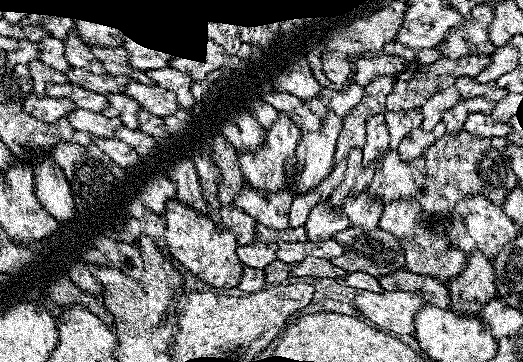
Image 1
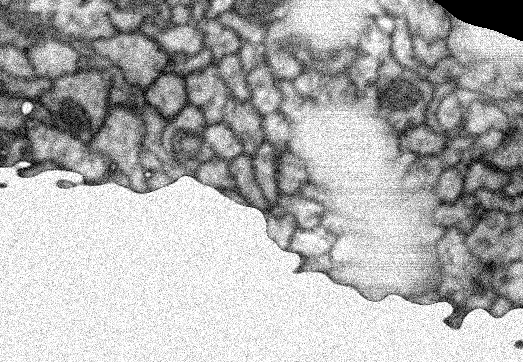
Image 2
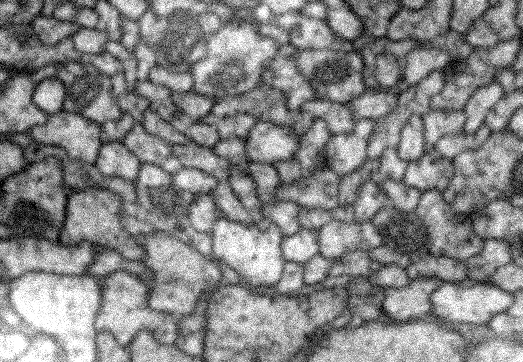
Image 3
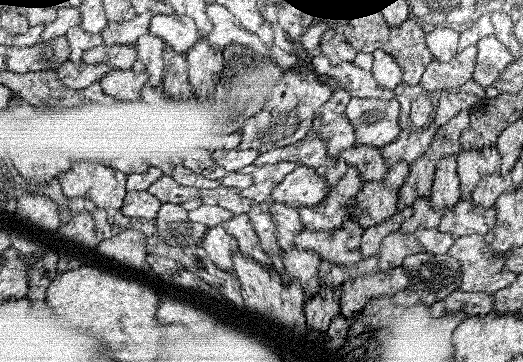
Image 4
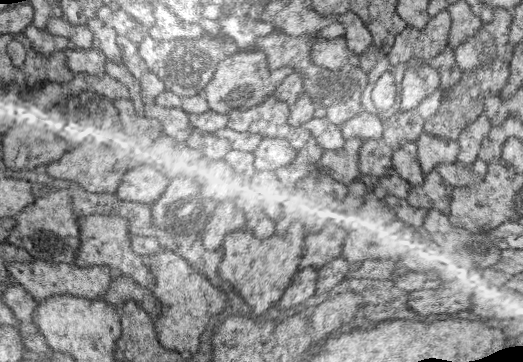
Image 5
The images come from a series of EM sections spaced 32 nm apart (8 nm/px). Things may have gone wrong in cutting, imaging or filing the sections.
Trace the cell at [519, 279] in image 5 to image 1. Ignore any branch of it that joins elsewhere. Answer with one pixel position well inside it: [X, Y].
[503, 321]

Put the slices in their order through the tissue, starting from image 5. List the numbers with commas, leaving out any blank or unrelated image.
5, 2, 3, 4, 1

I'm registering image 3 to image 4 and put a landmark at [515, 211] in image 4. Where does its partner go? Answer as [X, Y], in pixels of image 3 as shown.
[475, 165]

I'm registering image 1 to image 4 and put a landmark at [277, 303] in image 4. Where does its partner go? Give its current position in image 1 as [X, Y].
[207, 244]

